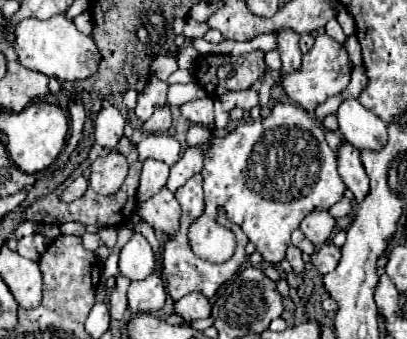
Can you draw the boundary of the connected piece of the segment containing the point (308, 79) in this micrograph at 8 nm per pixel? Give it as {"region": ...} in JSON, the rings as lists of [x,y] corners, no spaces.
{"region":[[[319,35],[311,47],[309,53],[303,55],[301,69],[291,73],[281,73],[281,87],[289,99],[293,99],[297,105],[301,105],[307,113],[313,113],[321,103],[325,103],[329,97],[341,93],[351,79],[351,61],[347,57],[347,51],[341,43],[331,39],[329,35]]]}

